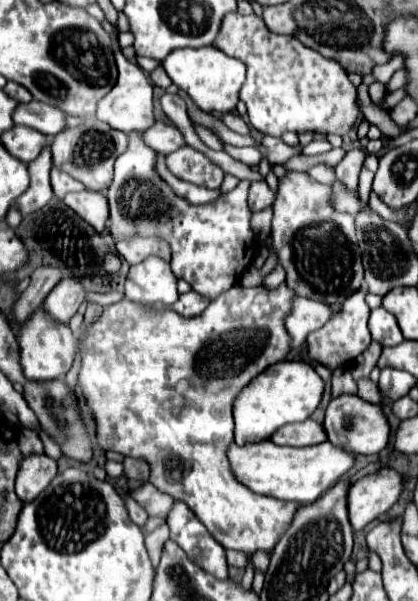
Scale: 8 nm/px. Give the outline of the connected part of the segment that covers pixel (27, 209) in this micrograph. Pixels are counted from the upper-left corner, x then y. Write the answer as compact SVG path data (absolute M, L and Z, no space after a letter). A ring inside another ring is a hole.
M42 148L42 156L28 164L30 174L30 188L16 200L22 214L30 214L48 204L54 196L50 186L50 168L52 168L52 154L50 148Z

